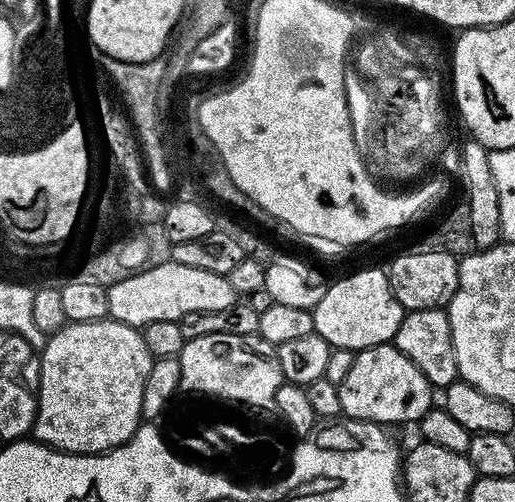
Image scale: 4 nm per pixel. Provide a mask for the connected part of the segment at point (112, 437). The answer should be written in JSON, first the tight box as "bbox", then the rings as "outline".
{"bbox":[31,318,154,456],"outline":[[[112,318],[90,324],[69,322],[46,339],[39,355],[41,381],[38,384],[38,412],[31,431],[32,439],[46,444],[48,448],[58,448],[60,452],[96,456],[119,447],[137,433],[143,423],[143,386],[154,361],[138,329]]]}

